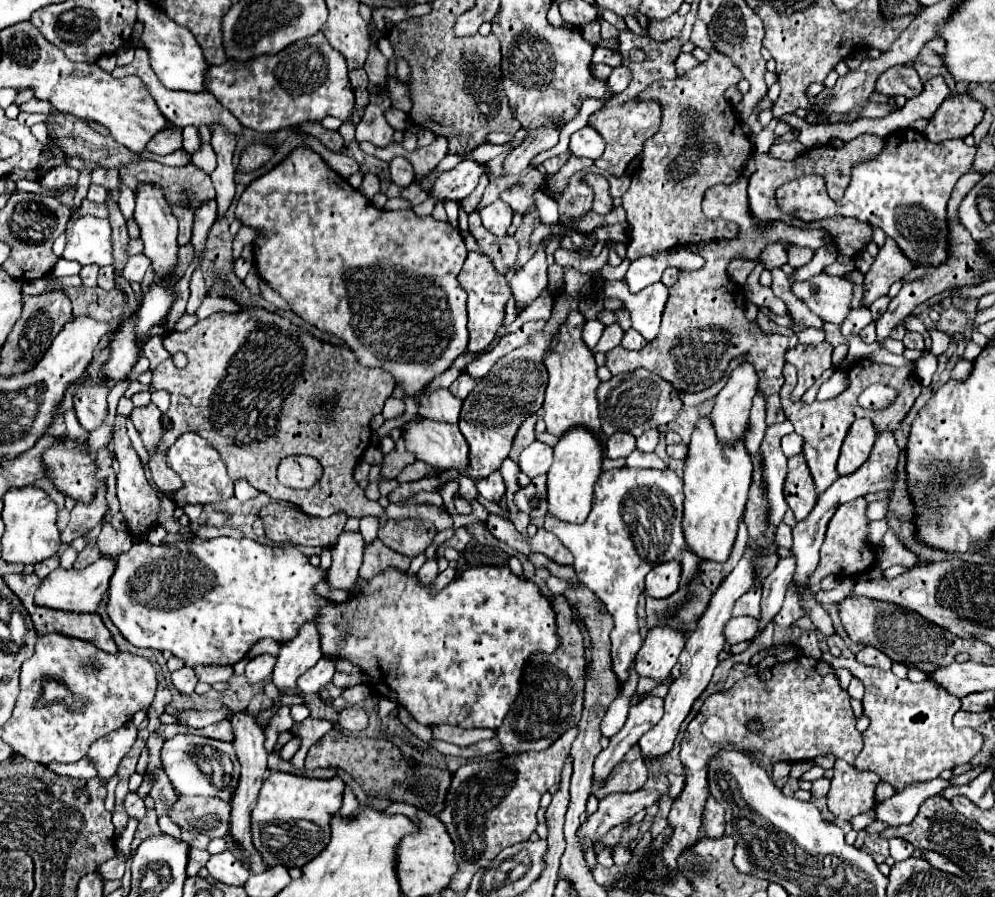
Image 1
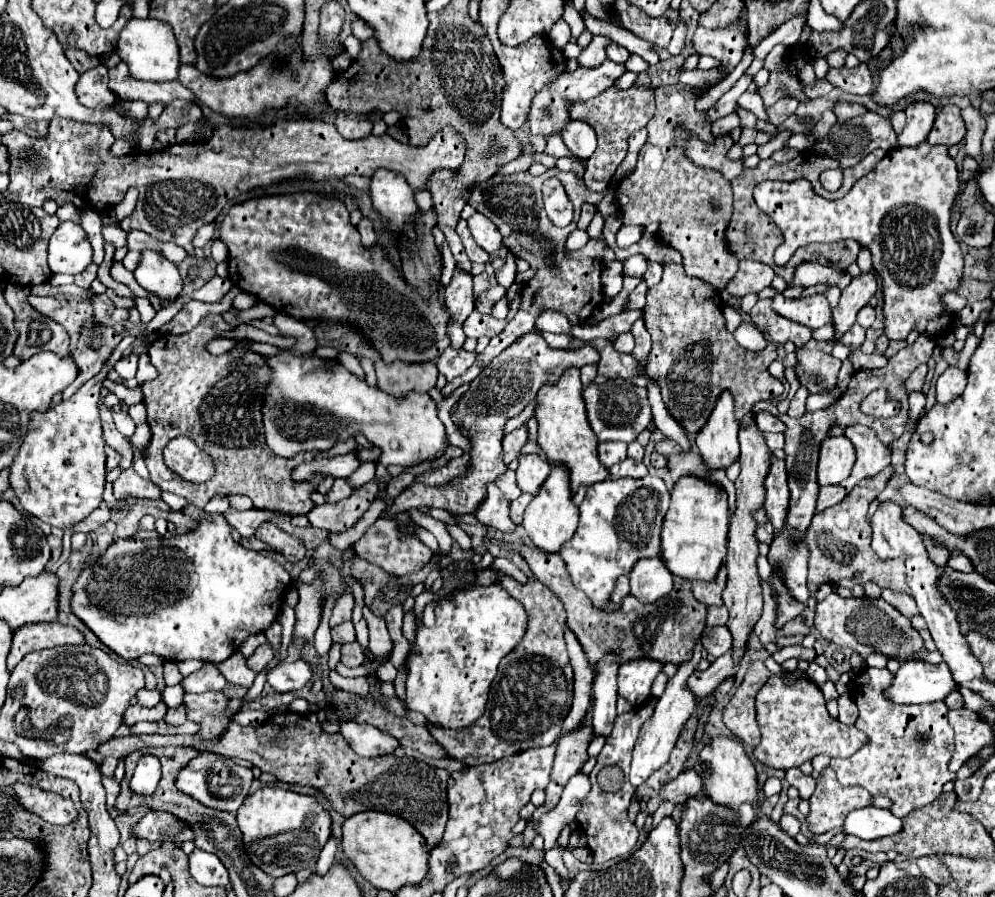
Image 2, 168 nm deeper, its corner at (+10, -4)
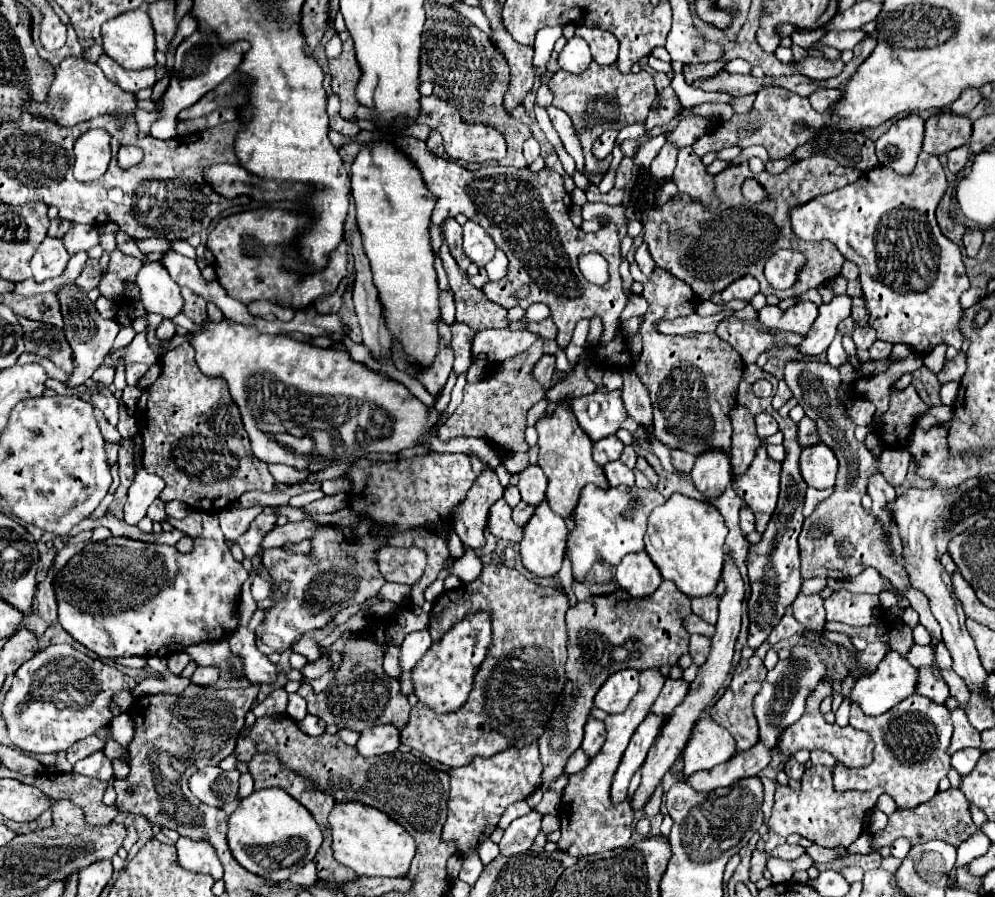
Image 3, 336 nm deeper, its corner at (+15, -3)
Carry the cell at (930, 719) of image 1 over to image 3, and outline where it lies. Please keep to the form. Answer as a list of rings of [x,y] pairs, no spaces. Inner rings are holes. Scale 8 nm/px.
[[[916,694],[880,716],[868,716],[858,704],[852,704],[850,726],[864,730],[874,738],[874,760],[862,768],[848,768],[836,762],[832,770],[834,790],[866,792],[880,786],[886,794],[892,796],[898,810],[908,810],[928,802],[938,792],[938,782],[948,776],[950,756],[946,754],[946,748],[952,736],[952,720],[946,706]]]

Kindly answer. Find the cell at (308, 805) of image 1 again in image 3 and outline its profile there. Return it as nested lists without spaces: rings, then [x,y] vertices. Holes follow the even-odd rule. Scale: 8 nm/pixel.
[[[280,788],[254,790],[242,798],[228,820],[228,846],[234,858],[252,874],[266,880],[288,880],[288,876],[314,860],[322,844],[322,832],[312,814]]]

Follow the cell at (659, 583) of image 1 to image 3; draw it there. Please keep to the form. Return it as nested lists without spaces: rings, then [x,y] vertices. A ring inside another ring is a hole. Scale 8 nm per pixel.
[[[646,552],[628,554],[616,568],[616,582],[634,598],[650,596],[662,584],[660,570],[652,564]]]

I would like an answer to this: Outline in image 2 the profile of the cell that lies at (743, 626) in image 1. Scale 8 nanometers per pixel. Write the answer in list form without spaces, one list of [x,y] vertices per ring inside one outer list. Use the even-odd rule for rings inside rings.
[[[713,627],[711,631],[707,629],[701,635],[701,645],[709,655],[721,657],[731,649],[731,633],[727,627]]]

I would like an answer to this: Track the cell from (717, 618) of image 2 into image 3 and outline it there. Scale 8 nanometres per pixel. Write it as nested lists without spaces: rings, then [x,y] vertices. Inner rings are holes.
[[[690,614],[684,618],[684,628],[690,632],[690,634],[704,634],[708,638],[712,638],[712,632],[714,632],[714,626],[708,624],[706,620],[702,620],[700,616],[696,614]]]

